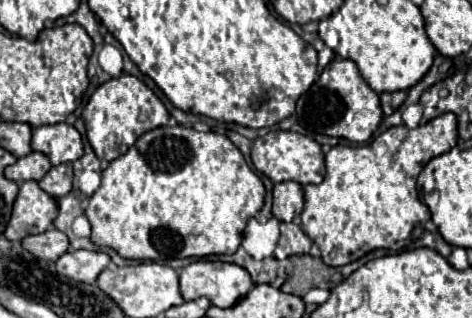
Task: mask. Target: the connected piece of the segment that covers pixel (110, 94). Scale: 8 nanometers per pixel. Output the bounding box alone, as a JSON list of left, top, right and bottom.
[81,73,170,161]

